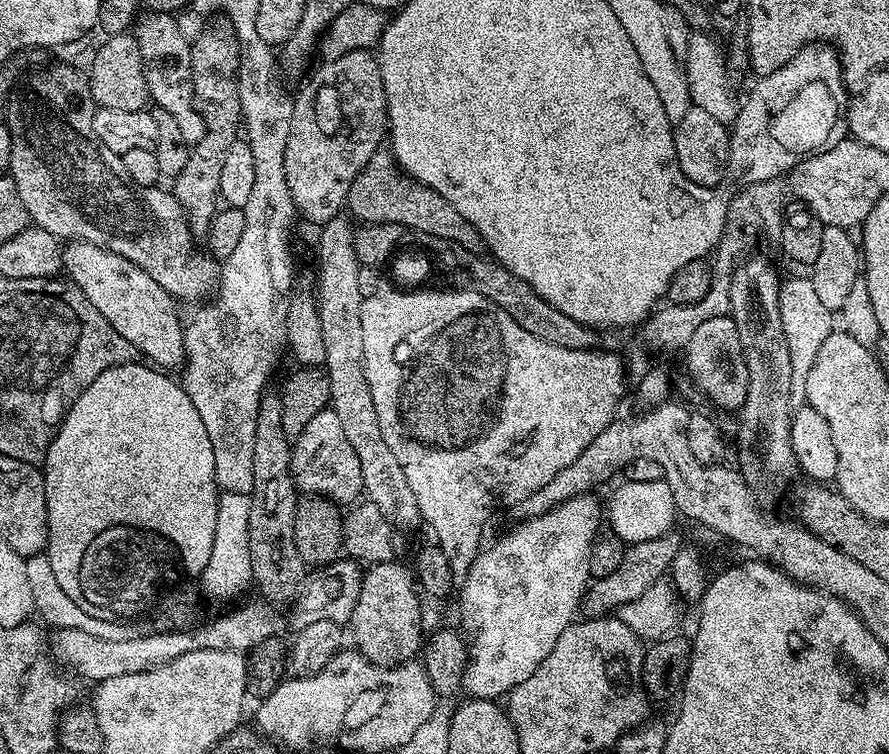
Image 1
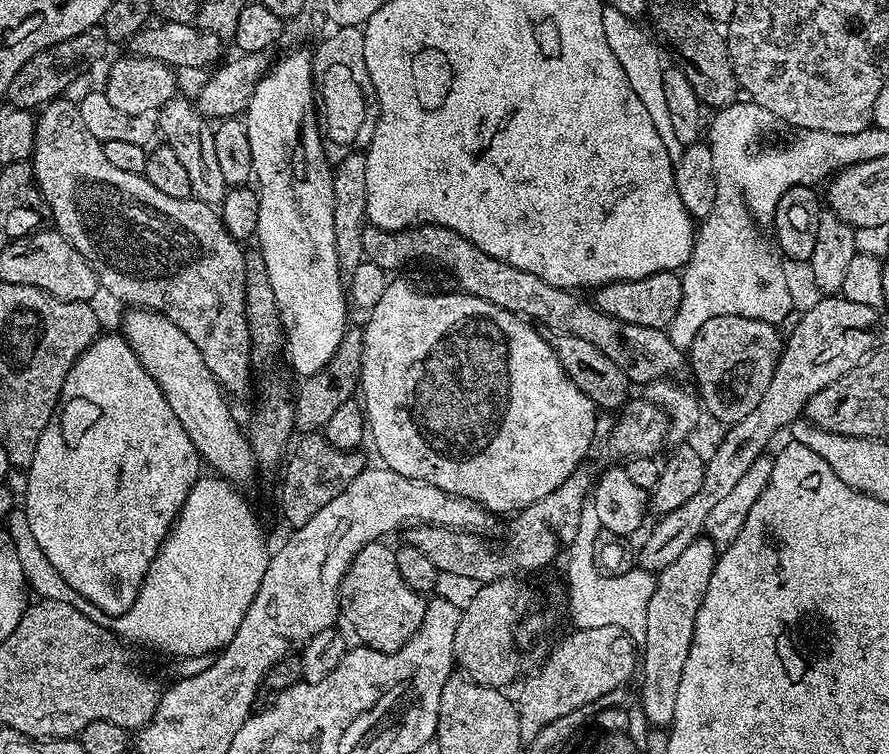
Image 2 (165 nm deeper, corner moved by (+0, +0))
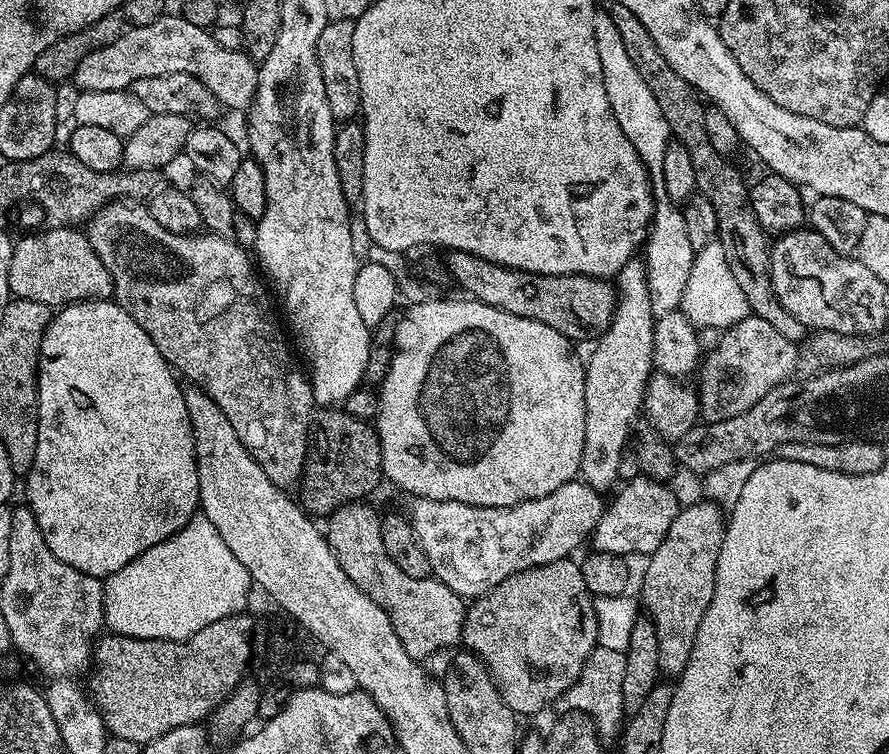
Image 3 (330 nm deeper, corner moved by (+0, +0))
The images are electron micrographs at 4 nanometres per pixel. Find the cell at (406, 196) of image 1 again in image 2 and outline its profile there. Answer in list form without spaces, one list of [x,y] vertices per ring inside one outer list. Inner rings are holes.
[[[417,224],[403,232],[384,232],[380,228],[366,226],[362,230],[362,250],[363,259],[374,262],[374,266],[382,266],[389,274],[395,273],[395,268],[404,268],[419,260],[437,264],[456,279],[455,287],[459,291],[513,312],[515,316],[548,332],[561,332],[574,338],[583,338],[591,345],[598,346],[598,350],[606,358],[610,358],[610,361],[625,372],[626,378],[633,385],[647,386],[654,380],[671,377],[671,372],[678,371],[683,364],[685,367],[685,353],[674,346],[667,331],[650,326],[634,326],[630,322],[610,318],[610,314],[598,310],[595,303],[586,304],[579,300],[575,291],[559,288],[538,278],[538,274],[530,274],[498,258],[490,258],[490,254],[478,250],[474,242],[462,238],[462,234],[446,226]]]

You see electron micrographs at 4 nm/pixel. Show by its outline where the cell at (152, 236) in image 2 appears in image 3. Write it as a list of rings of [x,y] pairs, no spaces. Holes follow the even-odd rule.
[[[136,202],[105,204],[103,208],[98,209],[92,215],[91,220],[87,221],[86,235],[90,246],[94,246],[94,254],[98,254],[98,258],[102,258],[102,266],[106,266],[106,270],[110,270],[110,278],[114,282],[112,296],[116,303],[126,309],[130,318],[134,318],[134,322],[138,322],[138,326],[142,326],[142,330],[146,330],[146,334],[150,334],[150,342],[154,342],[154,346],[158,346],[162,358],[166,358],[166,362],[172,365],[173,369],[185,381],[188,379],[188,382],[202,389],[207,396],[214,398],[214,402],[218,402],[218,410],[222,410],[222,414],[226,414],[226,418],[230,418],[230,426],[234,426],[242,446],[246,446],[246,450],[254,458],[254,462],[258,462],[258,466],[262,466],[262,470],[266,470],[266,478],[270,478],[270,482],[274,482],[279,488],[295,489],[303,477],[304,457],[308,455],[308,428],[312,424],[314,411],[312,385],[309,383],[309,377],[303,371],[300,373],[296,369],[296,364],[292,361],[291,354],[288,353],[288,344],[284,341],[285,329],[282,324],[282,329],[280,329],[275,314],[268,312],[269,289],[266,287],[265,281],[258,275],[253,257],[227,236],[211,234],[179,236],[174,234],[170,230],[166,230],[166,226],[158,226],[158,222],[154,222],[147,207]]]

